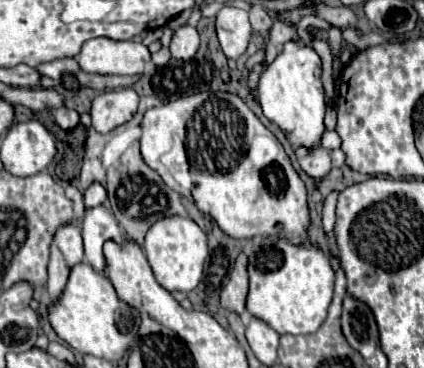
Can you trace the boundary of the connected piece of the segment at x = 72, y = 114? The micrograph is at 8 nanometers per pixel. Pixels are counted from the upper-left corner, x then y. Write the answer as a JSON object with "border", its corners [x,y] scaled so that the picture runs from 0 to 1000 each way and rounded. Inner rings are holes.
{"border":[[[163,291],[130,296],[125,318],[130,318],[130,329],[139,334],[144,351],[172,351],[186,334],[186,307],[177,296],[163,296]]]}

